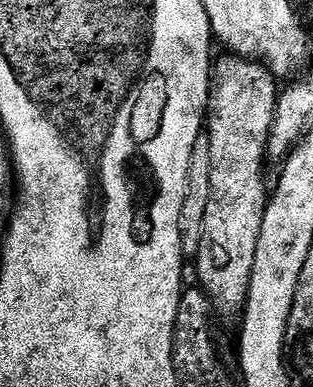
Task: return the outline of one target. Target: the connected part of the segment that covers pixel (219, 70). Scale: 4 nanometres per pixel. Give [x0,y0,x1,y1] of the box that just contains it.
[195,54,279,321]

